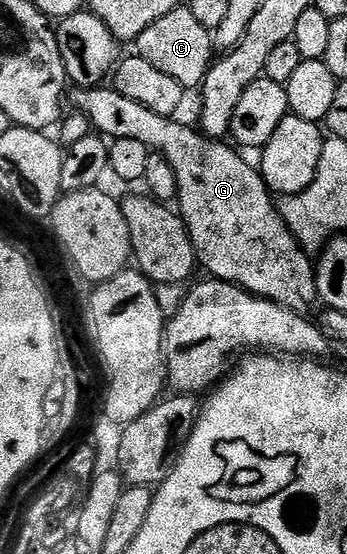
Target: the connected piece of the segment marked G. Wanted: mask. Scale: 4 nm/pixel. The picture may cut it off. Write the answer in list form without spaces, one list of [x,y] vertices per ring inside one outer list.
[[[101,85],[99,87],[82,87],[73,90],[70,99],[74,104],[75,110],[81,111],[90,122],[93,128],[101,136],[107,137],[109,140],[113,139],[129,139],[130,141],[142,141],[142,145],[146,145],[149,151],[166,157],[166,161],[170,161],[170,167],[174,169],[174,177],[178,177],[178,189],[176,190],[175,202],[180,203],[178,206],[178,214],[183,219],[186,229],[190,233],[190,241],[194,245],[194,253],[196,254],[197,264],[201,268],[205,267],[208,270],[207,274],[213,279],[220,279],[223,283],[233,283],[236,287],[241,287],[244,291],[249,291],[252,295],[256,295],[259,299],[269,299],[278,305],[282,305],[286,309],[290,309],[299,315],[308,315],[311,312],[312,306],[317,306],[318,296],[316,293],[316,269],[314,266],[314,259],[309,252],[301,247],[300,242],[294,237],[294,233],[286,225],[286,221],[280,215],[280,208],[277,200],[274,198],[268,186],[264,183],[263,177],[260,176],[259,170],[255,166],[252,167],[243,159],[241,152],[235,146],[229,145],[227,147],[224,141],[217,141],[215,138],[205,135],[202,131],[198,130],[195,126],[187,127],[184,123],[179,123],[179,118],[169,117],[167,115],[159,115],[153,113],[152,110],[146,109],[146,105],[138,105],[138,101],[130,101],[130,97],[122,97],[122,93],[118,93],[111,86]]]

